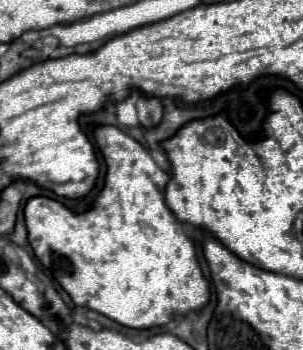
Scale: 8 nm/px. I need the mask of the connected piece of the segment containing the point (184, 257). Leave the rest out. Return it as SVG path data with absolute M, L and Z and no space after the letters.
M102 126L94 132L94 136L108 166L106 184L98 194L94 208L84 214L74 214L52 198L30 198L24 208L24 218L34 256L70 294L76 306L96 310L126 328L142 330L164 326L176 316L200 310L210 300L210 286L198 266L192 240L184 234L182 224L164 202L164 188L170 174L152 160L144 146L116 126Z

